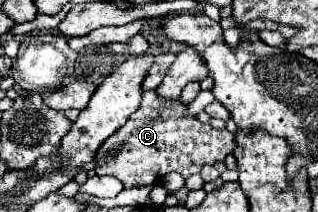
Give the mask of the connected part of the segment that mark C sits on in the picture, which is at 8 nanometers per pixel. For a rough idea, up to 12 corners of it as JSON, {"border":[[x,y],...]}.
{"border":[[155,90],[97,150],[125,188],[183,178],[233,152],[233,134],[163,110]]}

